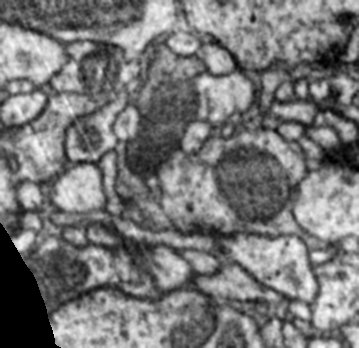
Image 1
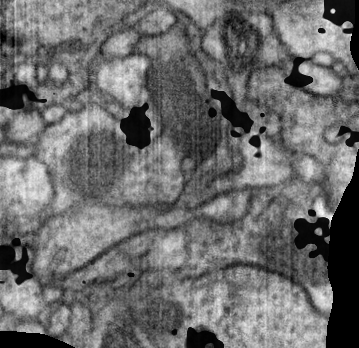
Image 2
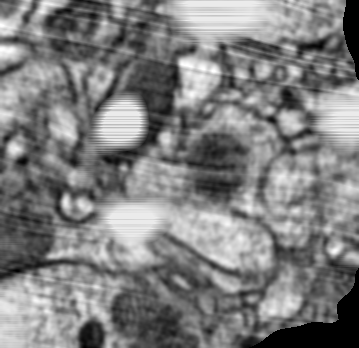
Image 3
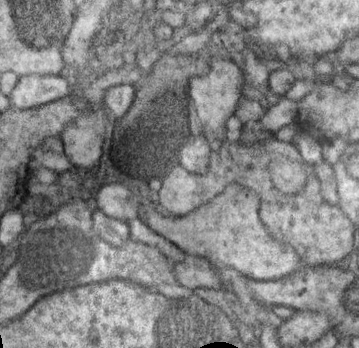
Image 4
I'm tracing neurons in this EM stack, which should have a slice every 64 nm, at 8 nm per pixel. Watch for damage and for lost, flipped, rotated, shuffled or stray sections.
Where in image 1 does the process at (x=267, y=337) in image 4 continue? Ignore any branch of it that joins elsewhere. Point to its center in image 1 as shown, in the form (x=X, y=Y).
(x=294, y=339)

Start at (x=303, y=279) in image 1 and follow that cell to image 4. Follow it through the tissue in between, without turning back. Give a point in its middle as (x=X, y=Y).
(x=229, y=231)

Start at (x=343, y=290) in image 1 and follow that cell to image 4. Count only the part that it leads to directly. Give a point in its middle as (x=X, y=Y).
(x=304, y=331)

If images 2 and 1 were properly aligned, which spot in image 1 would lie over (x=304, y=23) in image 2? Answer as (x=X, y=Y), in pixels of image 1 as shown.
(x=36, y=49)

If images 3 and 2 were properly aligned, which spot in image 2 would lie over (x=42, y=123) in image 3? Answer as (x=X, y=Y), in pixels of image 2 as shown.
(x=276, y=139)

